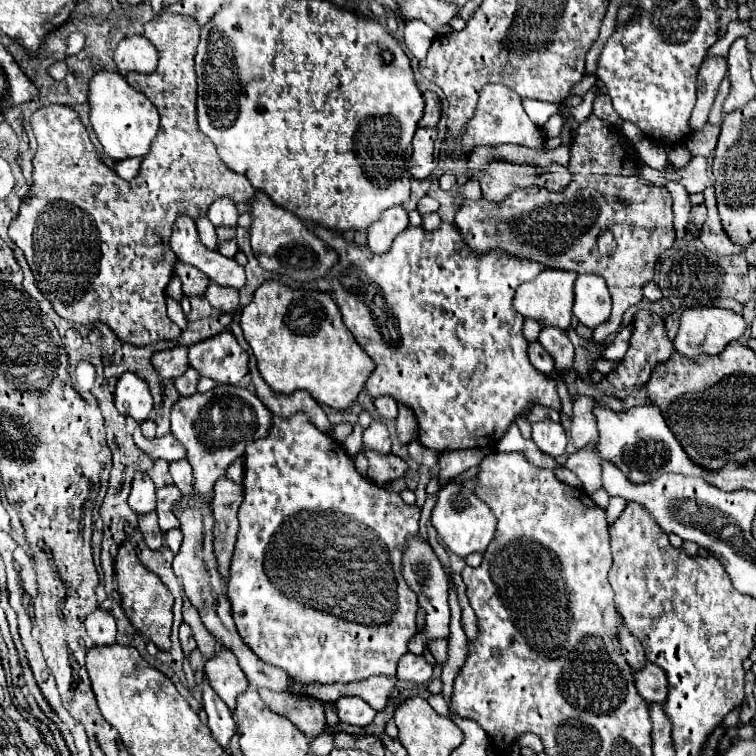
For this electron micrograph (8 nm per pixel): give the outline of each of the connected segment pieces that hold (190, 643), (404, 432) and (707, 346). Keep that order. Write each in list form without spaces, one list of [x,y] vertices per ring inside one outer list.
[[[182,622],[182,626],[180,626],[180,644],[182,644],[182,650],[184,650],[186,656],[196,648],[196,640],[194,640],[192,628],[186,622]]]
[[[398,404],[398,418],[396,418],[396,422],[398,422],[400,440],[402,442],[412,442],[416,438],[416,430],[418,430],[416,416],[408,408],[404,408],[404,404]]]
[[[688,308],[682,314],[682,322],[680,322],[680,330],[678,336],[674,338],[676,342],[676,350],[686,354],[686,356],[696,356],[696,354],[720,354],[728,342],[734,340],[742,340],[744,332],[748,330],[748,322],[726,308]]]

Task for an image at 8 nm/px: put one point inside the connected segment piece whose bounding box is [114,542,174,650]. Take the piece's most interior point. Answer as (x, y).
(146, 601)

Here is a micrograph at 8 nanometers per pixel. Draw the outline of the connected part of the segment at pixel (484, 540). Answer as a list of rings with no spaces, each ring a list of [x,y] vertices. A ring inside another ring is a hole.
[[[448,482],[438,492],[438,502],[432,510],[432,526],[436,528],[438,536],[446,544],[450,552],[454,552],[460,558],[466,558],[472,552],[484,552],[490,540],[494,538],[496,530],[496,516],[488,508],[486,502],[482,502],[474,492],[466,490],[460,482]]]

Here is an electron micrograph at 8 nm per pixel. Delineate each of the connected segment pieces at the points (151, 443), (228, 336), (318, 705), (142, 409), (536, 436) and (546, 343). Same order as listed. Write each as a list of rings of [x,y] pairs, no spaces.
[[[140,430],[134,432],[134,442],[136,446],[146,452],[150,458],[162,458],[166,462],[174,462],[174,460],[180,460],[184,458],[184,446],[172,436],[172,434],[166,434],[162,438],[144,438]]]
[[[222,330],[220,334],[190,346],[188,360],[190,360],[190,366],[198,370],[200,376],[212,378],[218,384],[240,384],[244,380],[244,376],[250,372],[248,370],[248,354],[240,348],[240,344],[236,342],[236,338],[230,330]]]
[[[260,692],[262,700],[278,714],[286,716],[300,732],[304,732],[308,738],[318,736],[326,730],[326,718],[324,718],[324,704],[322,702],[302,702],[292,696],[282,696],[276,692]]]
[[[132,372],[122,374],[114,390],[114,402],[120,414],[144,422],[144,418],[148,418],[152,410],[152,396],[148,390],[148,382]]]
[[[544,420],[532,424],[532,440],[534,444],[548,456],[558,458],[566,450],[566,432],[560,424]]]
[[[552,326],[542,328],[538,342],[546,348],[555,362],[555,371],[558,373],[556,378],[558,396],[560,396],[560,400],[566,400],[566,404],[562,404],[562,412],[566,416],[572,416],[572,400],[568,396],[567,387],[561,376],[573,367],[574,347],[564,330],[552,328]]]

